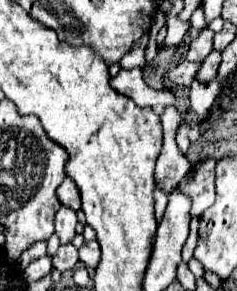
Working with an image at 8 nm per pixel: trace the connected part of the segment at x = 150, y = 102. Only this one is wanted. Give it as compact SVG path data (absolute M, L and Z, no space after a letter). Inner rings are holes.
M141 68L121 70L115 78L111 78L111 86L119 90L119 94L131 98L137 106L151 106L157 114L165 110L167 106L173 106L177 102L177 96L169 90L153 90L143 80Z

